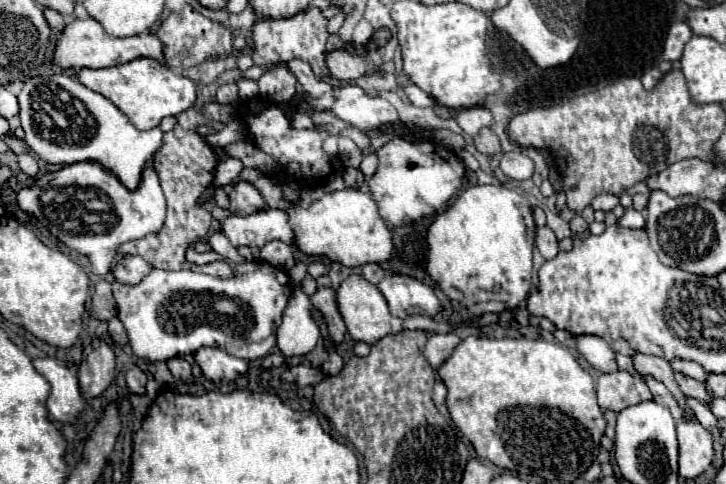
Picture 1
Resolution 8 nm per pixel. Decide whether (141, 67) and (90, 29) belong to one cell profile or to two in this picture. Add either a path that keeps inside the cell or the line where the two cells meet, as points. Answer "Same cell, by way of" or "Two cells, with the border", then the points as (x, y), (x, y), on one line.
Two cells, with the border (77, 71), (84, 68), (102, 69), (119, 66), (141, 57), (154, 58), (158, 62), (163, 62)

